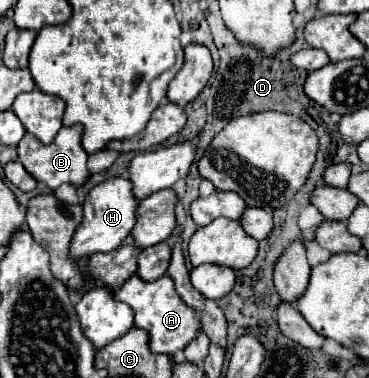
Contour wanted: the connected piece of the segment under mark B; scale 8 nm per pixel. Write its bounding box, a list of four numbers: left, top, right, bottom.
[19,125,87,189]

